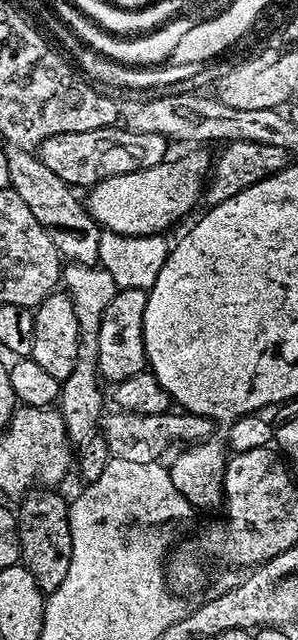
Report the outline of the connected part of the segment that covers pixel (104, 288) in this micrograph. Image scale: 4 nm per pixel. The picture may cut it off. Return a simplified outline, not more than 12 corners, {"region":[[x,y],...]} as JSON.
{"region":[[70,263],[61,282],[76,309],[78,361],[61,380],[71,444],[104,414],[98,365],[104,309],[119,288],[101,265]]}

